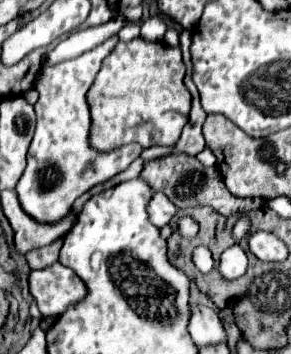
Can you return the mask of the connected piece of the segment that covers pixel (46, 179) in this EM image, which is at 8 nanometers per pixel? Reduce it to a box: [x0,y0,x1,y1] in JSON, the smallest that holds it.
[17,36,143,222]

